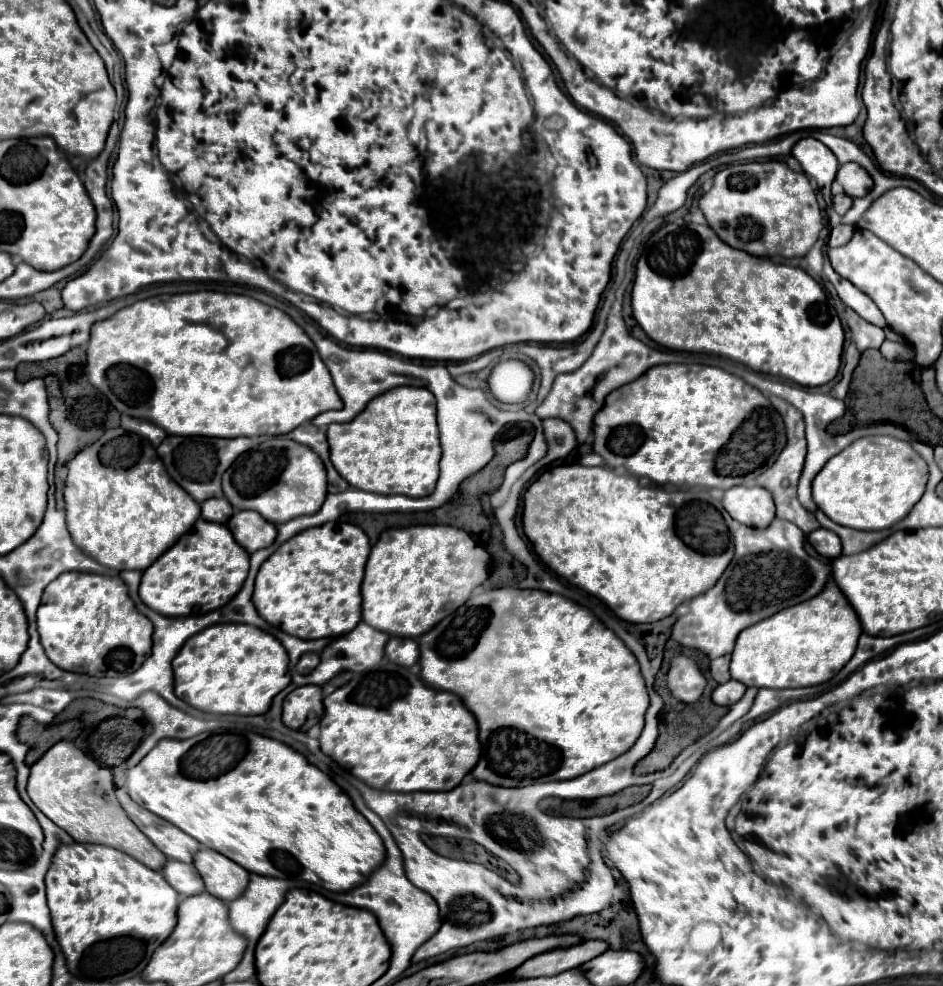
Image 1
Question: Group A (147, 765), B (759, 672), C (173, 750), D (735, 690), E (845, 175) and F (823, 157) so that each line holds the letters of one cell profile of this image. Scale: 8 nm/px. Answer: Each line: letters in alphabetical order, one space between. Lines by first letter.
A C
B
D
E
F

